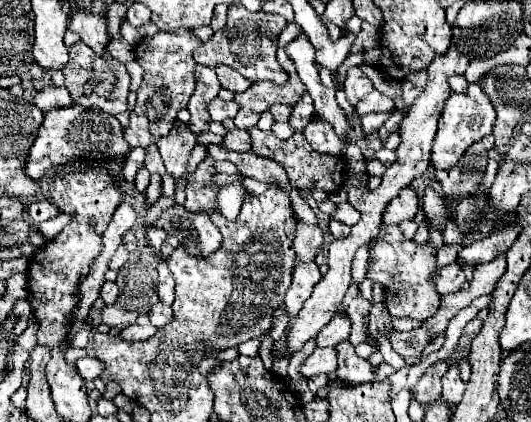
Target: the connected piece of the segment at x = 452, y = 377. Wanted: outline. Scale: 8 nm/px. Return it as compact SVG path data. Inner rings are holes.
M456 363L450 365L448 373L442 377L442 399L446 399L450 405L460 403L464 391L464 381L460 379L460 369Z

